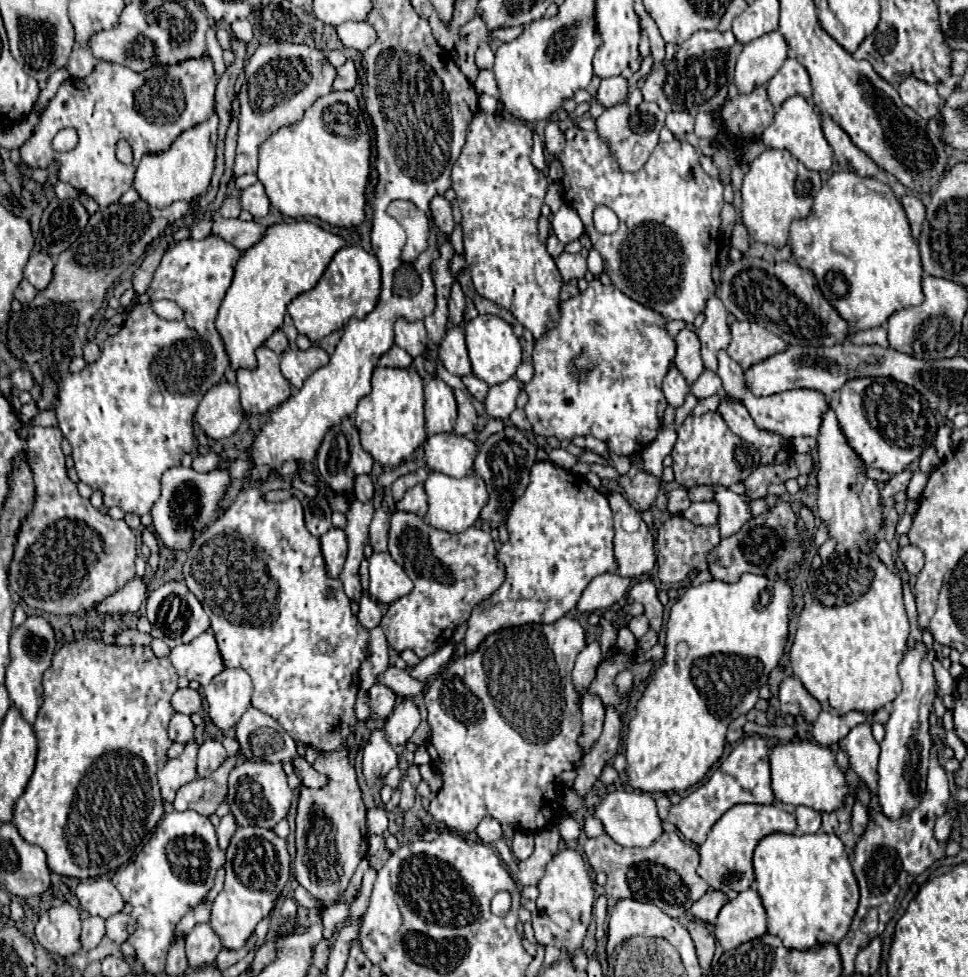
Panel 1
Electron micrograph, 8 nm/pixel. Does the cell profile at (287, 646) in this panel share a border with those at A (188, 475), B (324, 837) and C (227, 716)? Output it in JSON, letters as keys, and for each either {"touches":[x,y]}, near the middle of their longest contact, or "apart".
{"A":{"touches":[198,533]},"B":{"touches":[339,750]},"C":{"touches":[250,679]}}

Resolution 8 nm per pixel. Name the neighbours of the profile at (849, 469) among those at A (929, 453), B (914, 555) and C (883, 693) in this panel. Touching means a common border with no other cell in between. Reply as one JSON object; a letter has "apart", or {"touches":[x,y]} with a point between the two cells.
{"A":"apart","B":"apart","C":{"touches":[855,548]}}

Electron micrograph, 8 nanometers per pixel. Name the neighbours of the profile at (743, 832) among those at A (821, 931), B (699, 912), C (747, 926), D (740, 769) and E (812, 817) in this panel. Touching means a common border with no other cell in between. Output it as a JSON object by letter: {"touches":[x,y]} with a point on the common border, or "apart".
{"A":{"touches":[756,846]},"B":{"touches":[718,890]},"C":{"touches":[746,889]},"D":{"touches":[729,809]},"E":{"touches":[795,821]}}

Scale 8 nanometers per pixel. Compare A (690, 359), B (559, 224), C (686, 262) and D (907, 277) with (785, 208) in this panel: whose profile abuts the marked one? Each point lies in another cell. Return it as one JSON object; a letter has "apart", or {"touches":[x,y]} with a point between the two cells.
{"A":"apart","B":"apart","C":"apart","D":{"touches":[801,218]}}

